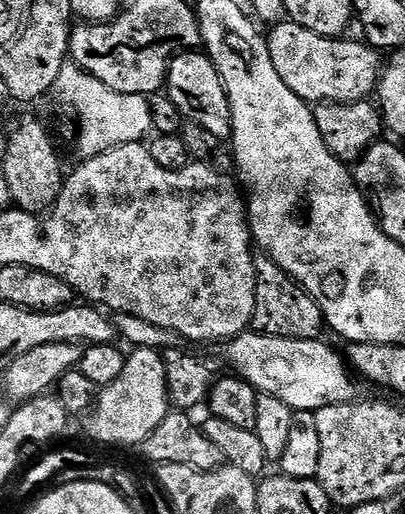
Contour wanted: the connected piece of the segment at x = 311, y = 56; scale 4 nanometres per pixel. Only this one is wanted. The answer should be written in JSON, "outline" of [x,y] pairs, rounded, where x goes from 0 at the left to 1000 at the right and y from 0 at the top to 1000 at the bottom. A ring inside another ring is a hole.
{"outline":[[[709,35],[674,49],[657,70],[681,144],[743,195],[778,202],[874,202],[926,185],[948,117],[936,95],[916,93],[891,76],[793,70]]]}

